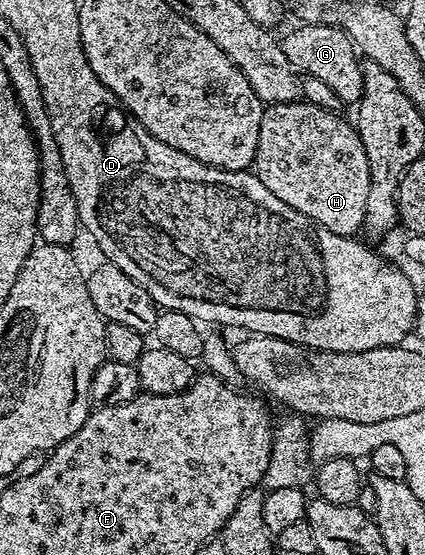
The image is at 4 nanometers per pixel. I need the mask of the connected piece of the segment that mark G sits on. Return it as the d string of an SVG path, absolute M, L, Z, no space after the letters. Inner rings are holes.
M318 23L296 25L296 28L294 28L288 36L283 36L282 42L290 65L295 67L297 72L309 75L310 77L318 77L322 81L326 81L326 86L334 89L334 93L339 97L341 104L359 104L360 98L364 95L364 68L362 66L362 59L357 52L356 45L353 43L352 38L341 28L322 27Z

